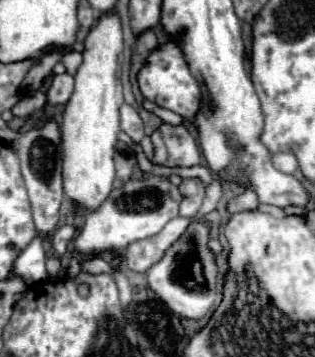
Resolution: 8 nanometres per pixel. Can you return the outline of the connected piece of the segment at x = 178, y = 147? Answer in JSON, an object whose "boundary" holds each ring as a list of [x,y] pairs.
{"boundary":[[[161,125],[153,135],[151,141],[155,145],[157,163],[169,165],[169,167],[191,167],[201,161],[195,137],[187,127],[171,127]]]}

